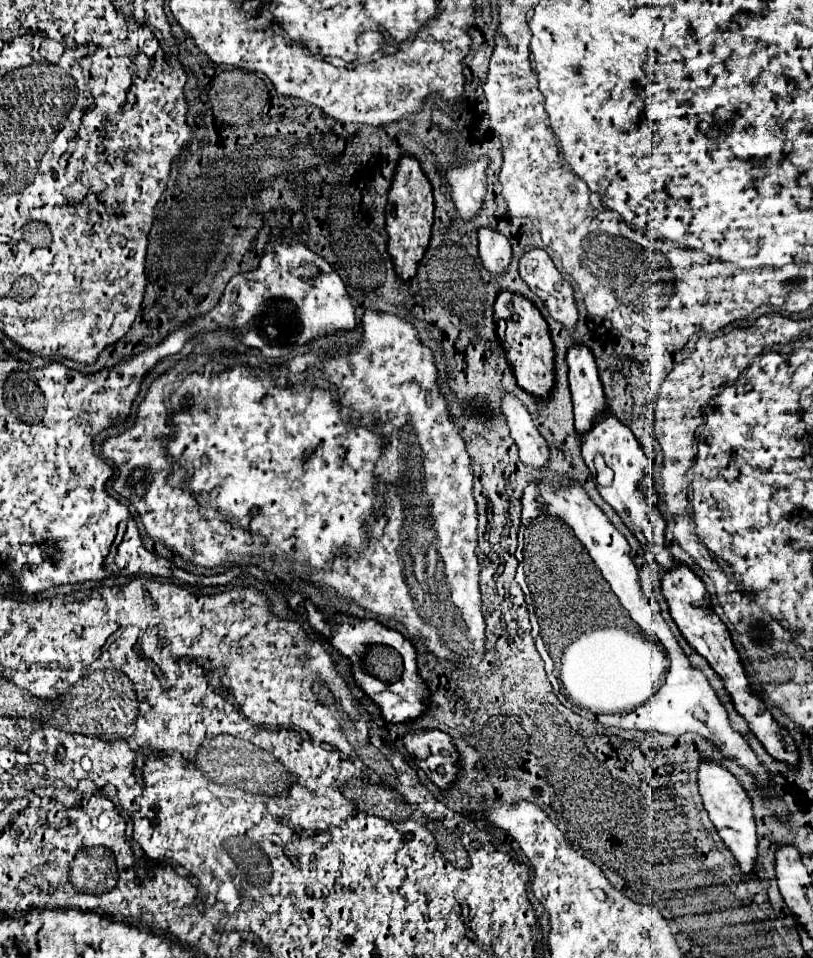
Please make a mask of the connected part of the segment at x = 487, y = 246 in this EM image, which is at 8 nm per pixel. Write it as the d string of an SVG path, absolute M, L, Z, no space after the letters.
M480 228L478 242L480 242L480 258L484 268L492 274L504 274L512 260L512 248L508 238L498 234L496 230Z

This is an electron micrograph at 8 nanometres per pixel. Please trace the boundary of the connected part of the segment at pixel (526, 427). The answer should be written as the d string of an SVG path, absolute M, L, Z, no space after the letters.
M504 394L502 412L506 416L512 438L518 446L520 462L524 462L526 466L536 468L536 470L546 468L550 462L550 448L548 448L546 440L540 436L540 432L536 430L524 404L518 398L514 398L512 394Z

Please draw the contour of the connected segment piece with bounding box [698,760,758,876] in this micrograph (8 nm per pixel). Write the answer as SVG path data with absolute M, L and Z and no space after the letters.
M704 760L698 768L698 776L700 776L700 782L698 782L700 796L704 800L710 820L714 822L722 842L734 854L742 874L750 876L754 872L756 858L758 858L758 836L756 836L756 822L754 822L754 814L752 814L752 802L750 802L748 794L744 792L740 782L724 766L720 766L716 762Z

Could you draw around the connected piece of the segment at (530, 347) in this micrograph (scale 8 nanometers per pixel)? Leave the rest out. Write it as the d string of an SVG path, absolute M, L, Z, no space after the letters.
M500 292L494 308L496 308L496 314L494 314L496 320L506 322L504 346L506 346L506 358L514 372L516 384L522 390L530 392L536 400L546 400L556 382L556 378L554 378L554 344L550 338L548 324L542 320L542 314L538 312L538 308L520 294Z

